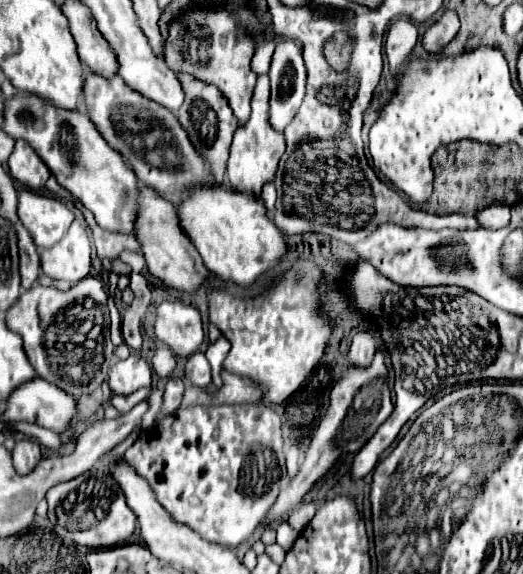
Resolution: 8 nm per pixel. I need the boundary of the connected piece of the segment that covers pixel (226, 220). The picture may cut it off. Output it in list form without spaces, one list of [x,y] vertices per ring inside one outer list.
[[[197,188],[197,192],[191,192],[189,198],[179,204],[179,216],[185,232],[189,232],[189,238],[193,240],[199,254],[203,256],[205,266],[211,272],[215,272],[221,280],[233,282],[239,288],[251,288],[261,274],[265,274],[275,264],[279,264],[281,256],[287,250],[283,232],[267,218],[265,206],[259,200],[253,200],[251,196],[235,194],[223,188]]]

